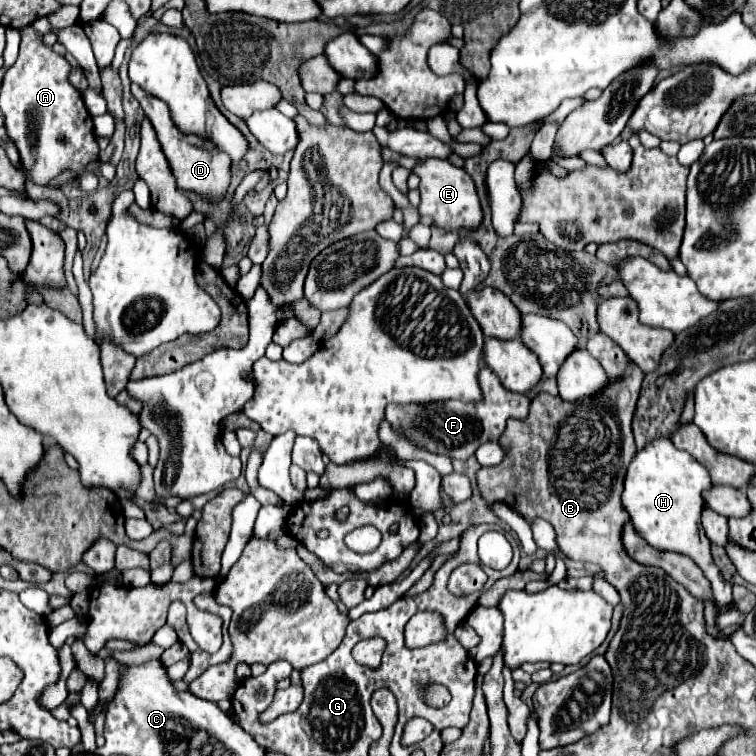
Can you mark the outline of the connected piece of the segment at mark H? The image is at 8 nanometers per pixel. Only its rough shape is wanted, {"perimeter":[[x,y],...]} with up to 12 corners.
{"perimeter":[[670,439],[628,467],[622,503],[642,537],[688,555],[716,609],[732,585],[702,527],[708,471]]}

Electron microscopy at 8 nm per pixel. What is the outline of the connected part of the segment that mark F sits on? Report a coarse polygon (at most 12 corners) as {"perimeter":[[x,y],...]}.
{"perimeter":[[482,367],[484,401],[386,407],[434,453],[468,459],[526,419],[530,399]]}

